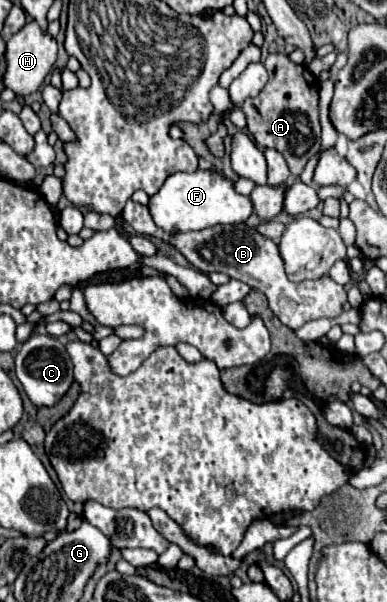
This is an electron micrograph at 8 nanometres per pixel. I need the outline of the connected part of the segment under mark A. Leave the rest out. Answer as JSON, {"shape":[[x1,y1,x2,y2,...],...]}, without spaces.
{"shape":[[270,54,264,60,270,74,264,90,256,98,244,100,240,106,246,114,248,132,260,148,278,150,292,176,300,176,306,162,320,150,320,122,318,122,318,80,312,72,288,60,284,54]]}

